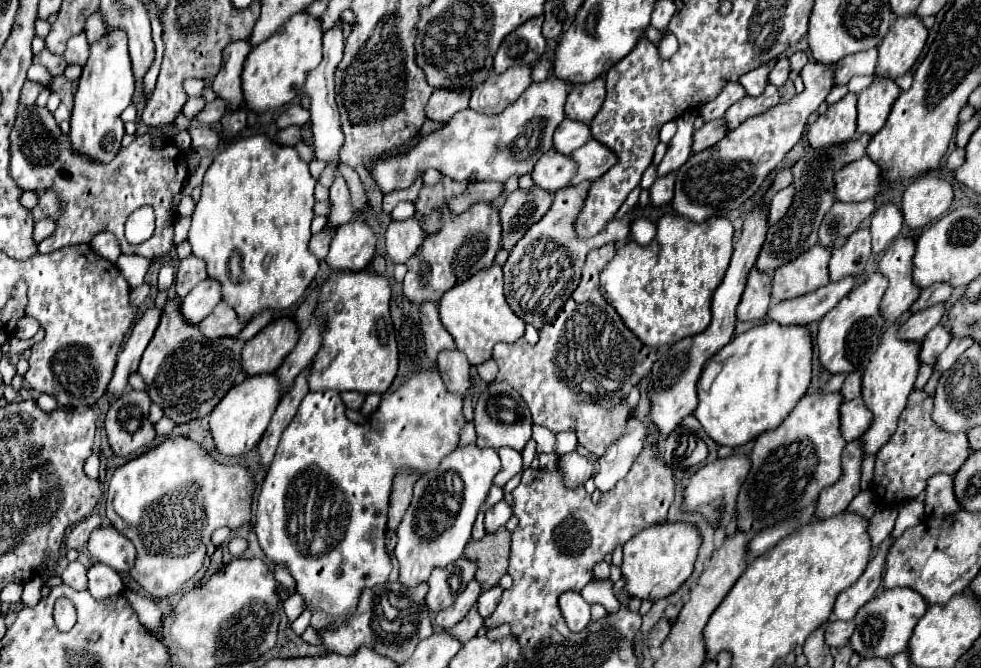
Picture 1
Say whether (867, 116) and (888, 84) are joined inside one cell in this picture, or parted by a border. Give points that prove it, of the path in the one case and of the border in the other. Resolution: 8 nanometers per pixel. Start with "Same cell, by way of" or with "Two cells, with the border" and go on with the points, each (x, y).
Same cell, by way of (873, 110), (888, 94)

